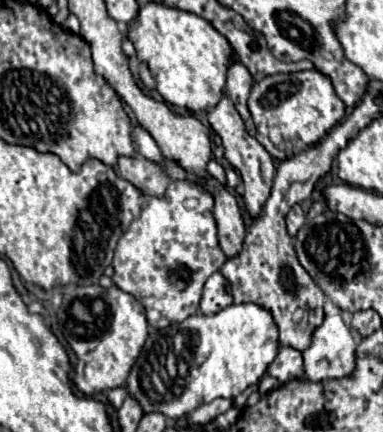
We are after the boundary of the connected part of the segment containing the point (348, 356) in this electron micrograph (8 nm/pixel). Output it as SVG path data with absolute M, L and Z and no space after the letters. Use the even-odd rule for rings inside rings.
M340 314L326 316L322 326L318 330L314 330L310 348L302 352L302 356L304 356L304 376L312 382L326 382L330 378L352 376L354 370L356 370L356 358L358 358L356 348L358 348L358 342L352 336L350 328L344 324L342 316Z

